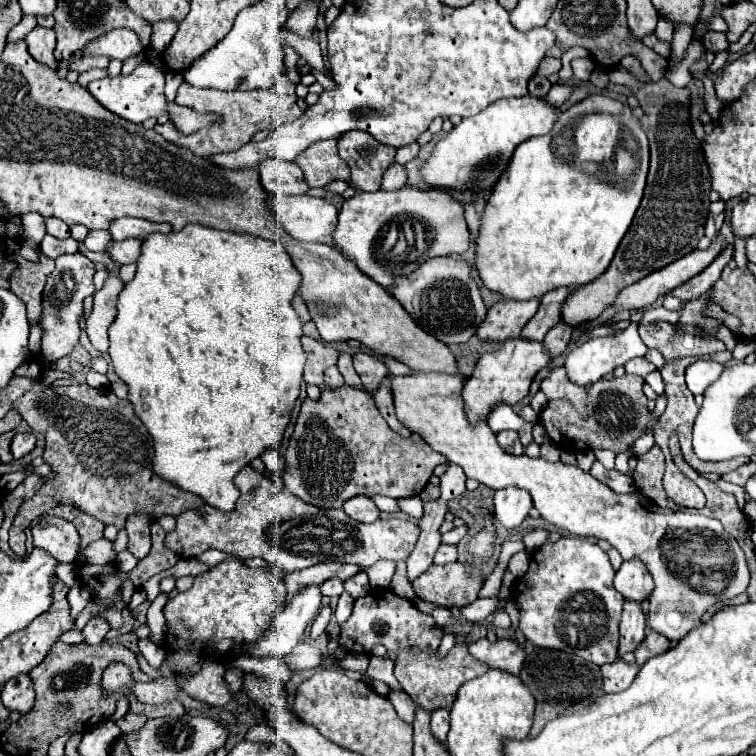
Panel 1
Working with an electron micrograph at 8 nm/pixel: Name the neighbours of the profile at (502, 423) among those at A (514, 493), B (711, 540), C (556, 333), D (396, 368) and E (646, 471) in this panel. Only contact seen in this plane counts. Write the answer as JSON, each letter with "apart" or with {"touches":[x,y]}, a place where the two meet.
{"A":"apart","B":{"touches":[490,428]},"C":"apart","D":"apart","E":"apart"}

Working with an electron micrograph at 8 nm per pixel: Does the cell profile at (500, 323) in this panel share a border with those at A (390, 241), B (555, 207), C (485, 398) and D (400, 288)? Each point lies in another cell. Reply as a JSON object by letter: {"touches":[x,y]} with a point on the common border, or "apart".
{"A":"apart","B":{"touches":[522,300]},"C":{"touches":[510,338]},"D":{"touches":[480,323]}}

